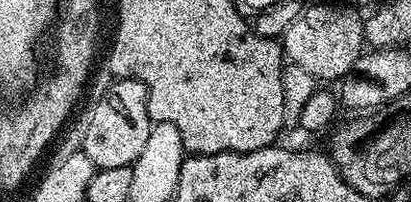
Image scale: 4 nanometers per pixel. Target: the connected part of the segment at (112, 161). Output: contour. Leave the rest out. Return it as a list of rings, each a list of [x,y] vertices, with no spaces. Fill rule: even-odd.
[[[118,78],[113,81],[114,85],[99,98],[86,120],[86,129],[82,132],[81,151],[92,158],[95,169],[111,168],[112,166],[131,166],[136,158],[140,158],[140,150],[144,150],[144,142],[148,142],[151,118],[148,114],[148,98],[144,82],[129,78]]]

